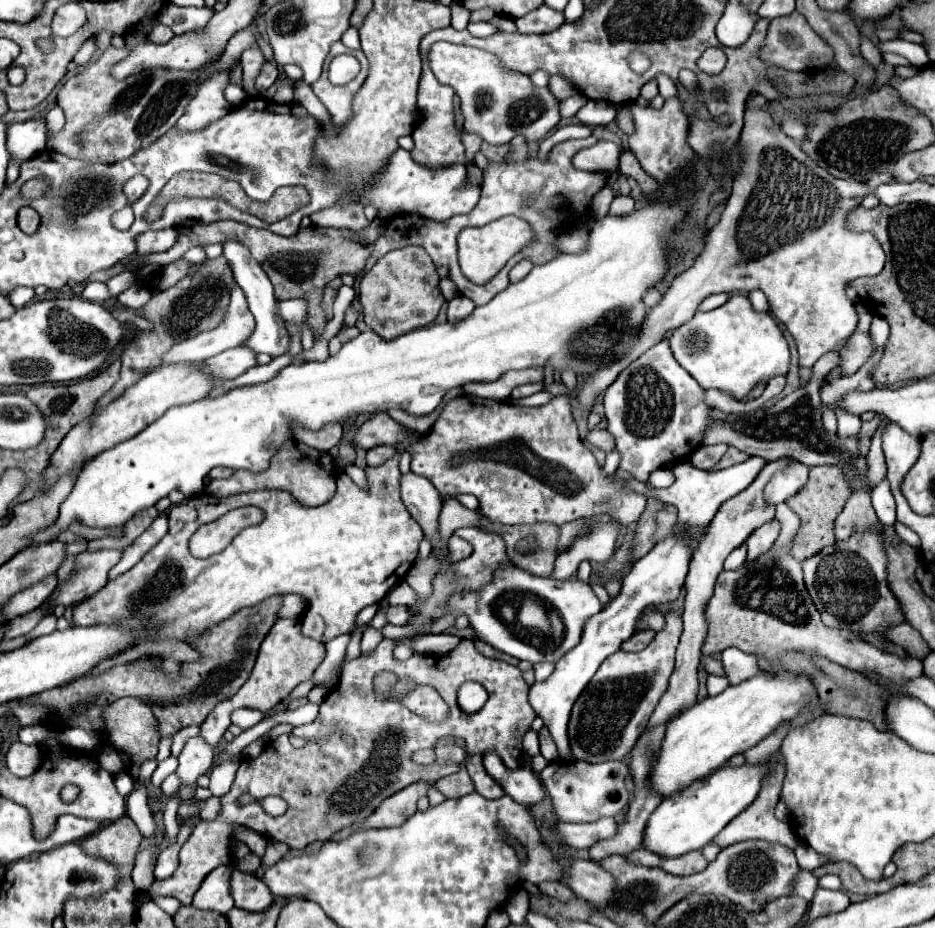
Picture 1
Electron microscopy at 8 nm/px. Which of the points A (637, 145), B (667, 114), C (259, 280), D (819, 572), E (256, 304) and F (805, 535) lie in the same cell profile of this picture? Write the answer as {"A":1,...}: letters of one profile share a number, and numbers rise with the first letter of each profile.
{"A":1,"B":1,"C":2,"D":3,"E":2,"F":4}

